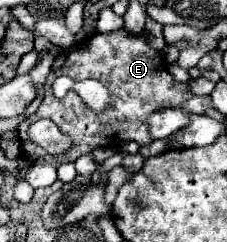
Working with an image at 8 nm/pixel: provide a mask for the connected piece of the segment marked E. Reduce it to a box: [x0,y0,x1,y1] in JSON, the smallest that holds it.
[17,29,193,167]

